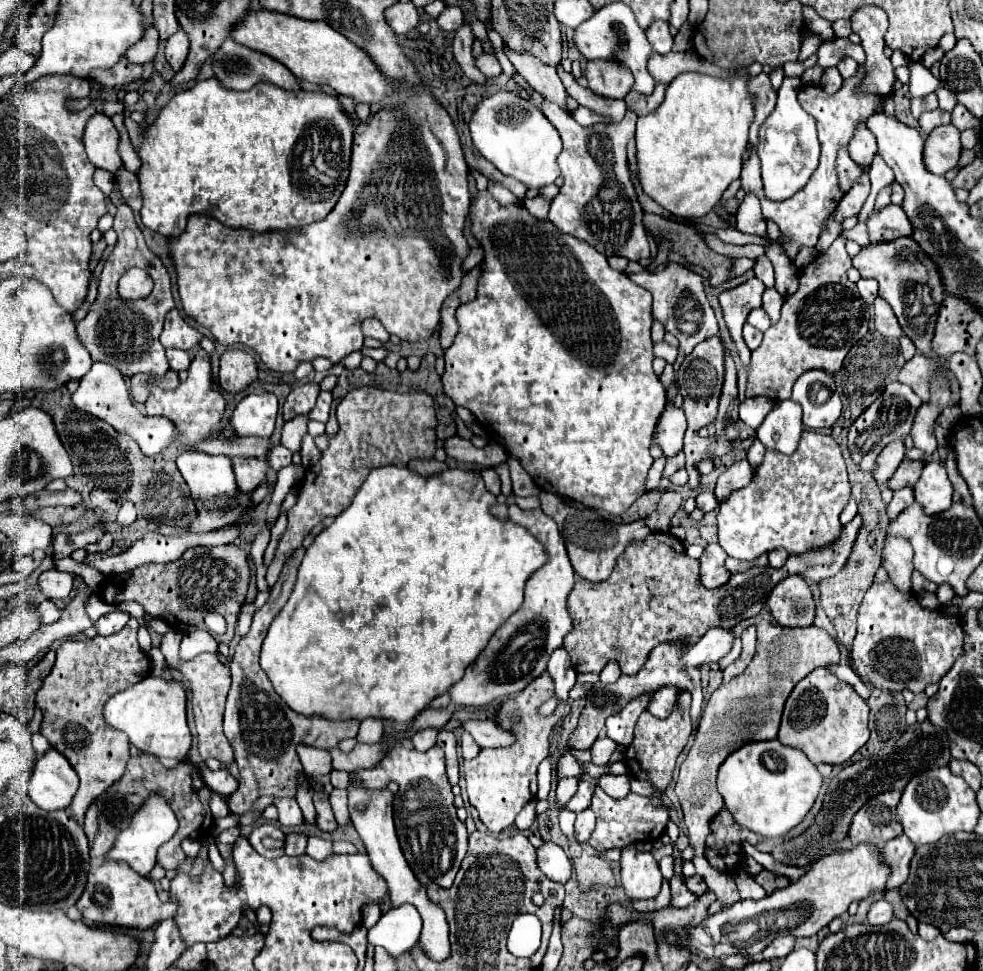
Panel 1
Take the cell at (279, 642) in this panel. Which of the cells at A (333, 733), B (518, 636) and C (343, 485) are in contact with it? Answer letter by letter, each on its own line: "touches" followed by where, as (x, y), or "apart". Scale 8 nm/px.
A: touches (267, 674)
B: touches (523, 597)
C: touches (365, 480)

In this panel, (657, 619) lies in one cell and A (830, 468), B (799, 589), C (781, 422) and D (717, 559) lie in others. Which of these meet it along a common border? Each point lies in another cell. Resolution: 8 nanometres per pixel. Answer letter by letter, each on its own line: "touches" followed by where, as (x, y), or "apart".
A: touches (818, 548)
B: touches (780, 581)
C: apart
D: touches (705, 586)

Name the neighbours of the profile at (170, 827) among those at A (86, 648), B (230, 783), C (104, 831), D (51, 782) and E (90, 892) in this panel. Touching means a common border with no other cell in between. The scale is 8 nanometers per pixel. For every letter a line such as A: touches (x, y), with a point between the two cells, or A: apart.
A: apart
B: apart
C: touches (137, 810)
D: apart
E: touches (129, 866)

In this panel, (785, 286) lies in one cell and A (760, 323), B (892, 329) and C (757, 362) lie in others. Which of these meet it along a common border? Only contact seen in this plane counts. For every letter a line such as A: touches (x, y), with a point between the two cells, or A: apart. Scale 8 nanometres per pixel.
A: apart
B: apart
C: touches (798, 283)

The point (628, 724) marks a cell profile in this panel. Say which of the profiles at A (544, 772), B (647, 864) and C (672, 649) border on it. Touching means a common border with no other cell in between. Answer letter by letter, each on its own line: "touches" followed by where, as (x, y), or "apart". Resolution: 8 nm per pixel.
A: apart
B: apart
C: touches (624, 706)

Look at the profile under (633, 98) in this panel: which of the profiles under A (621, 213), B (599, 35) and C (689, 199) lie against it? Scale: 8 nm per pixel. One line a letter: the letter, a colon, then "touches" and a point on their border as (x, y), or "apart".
A: touches (633, 111)
B: touches (645, 94)
C: touches (658, 106)

